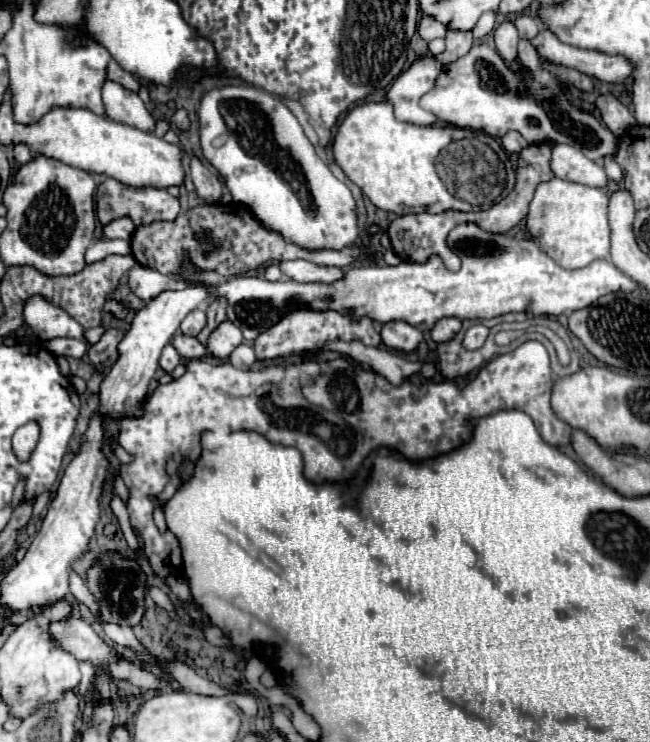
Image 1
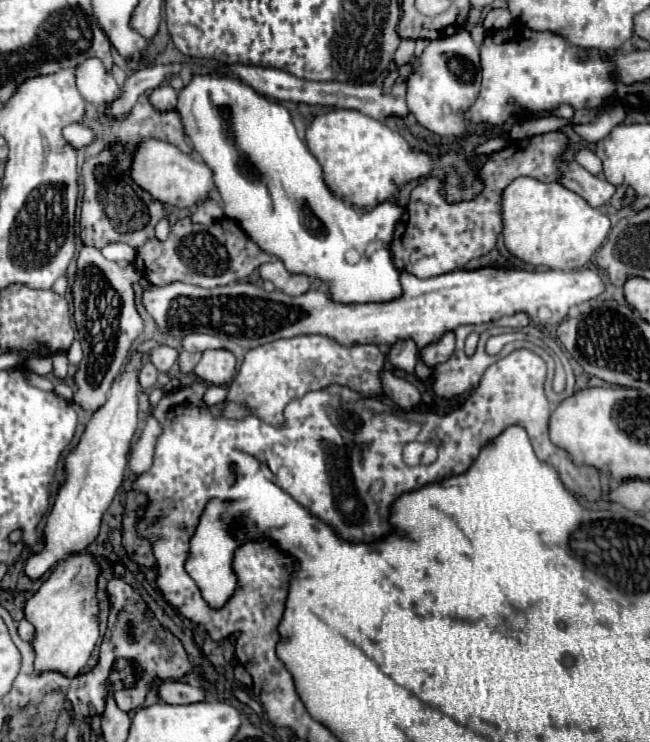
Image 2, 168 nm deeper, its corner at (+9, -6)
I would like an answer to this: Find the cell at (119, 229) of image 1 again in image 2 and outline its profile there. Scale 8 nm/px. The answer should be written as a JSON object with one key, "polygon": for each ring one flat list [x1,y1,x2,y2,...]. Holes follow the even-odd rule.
{"polygon":[[109,244,101,252,107,260,113,260,113,262,133,262,137,256,137,250,125,244]]}

